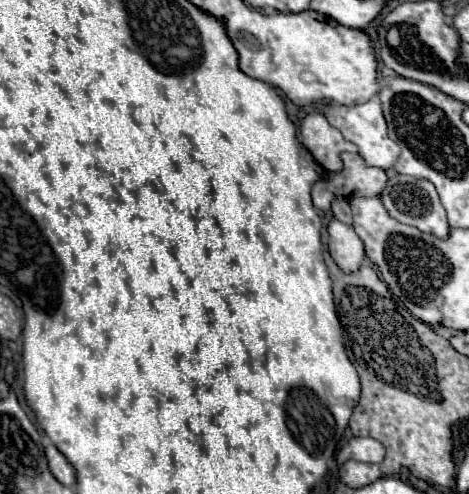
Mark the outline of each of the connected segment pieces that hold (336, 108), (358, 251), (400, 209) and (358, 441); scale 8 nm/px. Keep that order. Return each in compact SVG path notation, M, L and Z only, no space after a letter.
M373 98L369 102L363 104L355 104L355 106L341 106L341 104L327 104L323 106L323 114L327 116L327 120L339 128L343 132L343 136L351 142L355 142L359 146L359 154L365 158L367 164L379 166L389 170L397 156L399 156L399 148L397 144L387 136L387 122L383 118L383 110L381 110L381 102L379 98Z
M339 220L329 222L329 254L335 264L345 272L357 272L365 260L365 246L355 230Z
M391 174L389 176L389 182L381 194L381 202L385 206L385 210L395 218L399 220L401 224L409 224L409 226L415 226L419 228L421 232L427 232L427 234L433 234L441 240L449 238L449 222L447 222L447 216L445 216L445 208L441 206L439 202L439 196L437 196L437 190L433 188L431 182L427 180L417 180L413 176L403 176L403 174Z
M351 438L337 454L337 464L343 466L347 460L381 460L385 446L375 438Z

